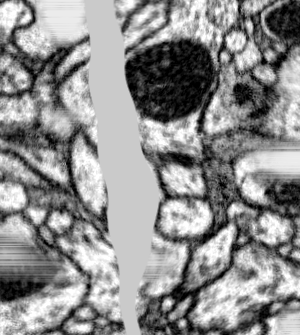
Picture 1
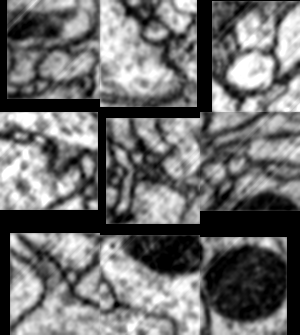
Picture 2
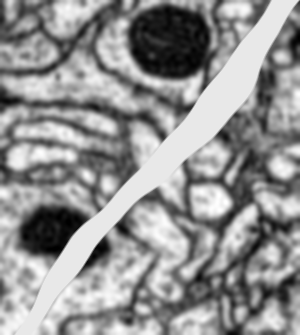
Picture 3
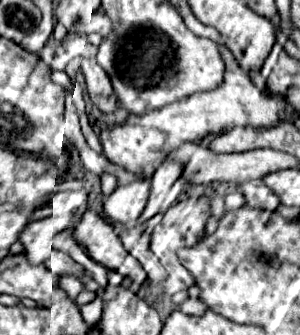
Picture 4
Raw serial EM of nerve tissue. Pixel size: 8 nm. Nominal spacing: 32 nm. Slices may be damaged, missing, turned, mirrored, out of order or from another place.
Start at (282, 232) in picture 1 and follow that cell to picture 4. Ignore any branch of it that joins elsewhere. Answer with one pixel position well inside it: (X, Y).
(59, 212)

